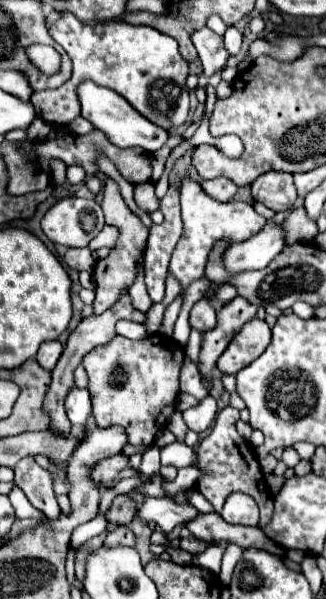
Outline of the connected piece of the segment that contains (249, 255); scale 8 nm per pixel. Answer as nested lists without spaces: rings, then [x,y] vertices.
[[[267,223],[257,235],[247,241],[233,243],[225,251],[225,267],[231,273],[265,269],[285,247],[285,231],[281,223]]]

